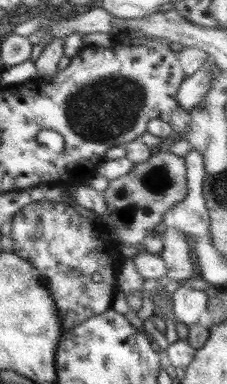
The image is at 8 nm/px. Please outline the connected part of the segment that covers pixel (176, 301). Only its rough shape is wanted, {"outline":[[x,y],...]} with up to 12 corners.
{"outline":[[186,285],[172,295],[172,312],[191,325],[206,311],[208,297]]}

